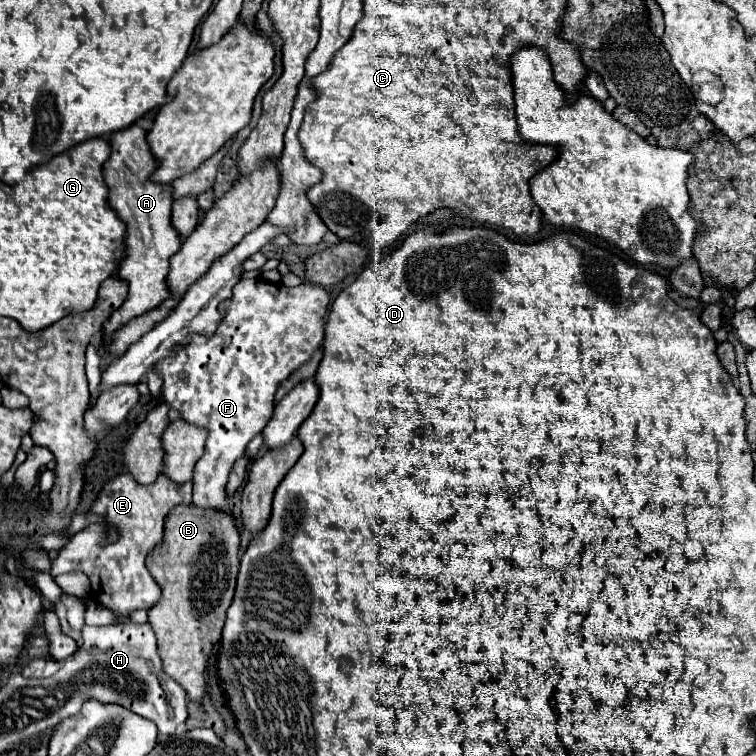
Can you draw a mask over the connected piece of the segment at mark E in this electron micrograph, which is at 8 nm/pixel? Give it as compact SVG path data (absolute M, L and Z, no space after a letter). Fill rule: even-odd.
M121 473L121 475L113 477L113 479L109 479L103 485L103 489L99 491L99 495L93 501L91 509L87 511L91 517L97 517L97 521L89 523L83 531L75 533L69 539L69 543L59 551L59 557L51 565L51 577L57 577L61 573L81 571L91 581L91 597L97 603L101 603L103 607L113 609L115 613L121 613L121 615L129 615L133 609L149 611L159 601L161 589L151 579L151 575L147 573L145 557L147 557L147 553L151 549L155 549L163 541L163 529L165 529L163 523L165 523L169 511L175 505L191 505L191 481L173 483L171 479L161 475L161 477L157 477L157 481L153 481L149 485L137 485L129 473ZM111 529L115 529L117 535L119 535L115 541L109 541L109 531Z

